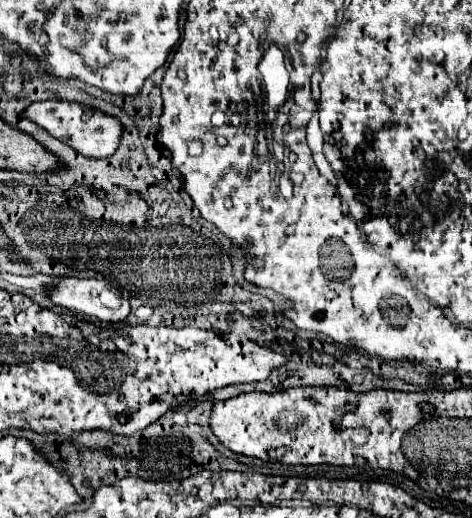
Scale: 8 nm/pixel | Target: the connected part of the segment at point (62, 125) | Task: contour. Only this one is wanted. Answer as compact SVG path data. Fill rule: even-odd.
M50 99L50 101L32 103L24 115L36 125L40 125L42 129L46 129L50 135L54 135L56 139L60 139L62 143L74 147L84 157L102 157L102 159L110 157L118 149L120 137L124 133L124 127L116 117L106 115L102 111L92 109L90 105L76 103L76 101L70 103L64 99Z

